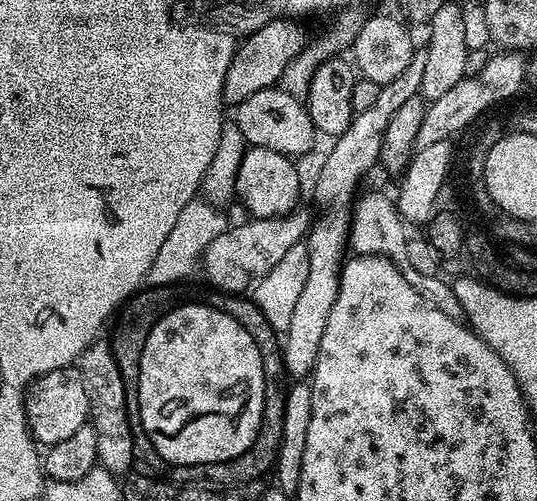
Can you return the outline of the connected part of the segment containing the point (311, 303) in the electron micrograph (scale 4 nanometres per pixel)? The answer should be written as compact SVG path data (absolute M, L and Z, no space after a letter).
M414 53L407 69L403 69L403 73L395 77L395 81L381 84L379 97L375 97L374 103L368 109L356 112L349 128L332 140L333 148L317 171L317 184L313 187L313 195L325 212L318 219L316 216L309 230L309 264L307 277L303 281L303 293L299 293L299 301L295 301L295 309L291 312L291 325L287 325L283 333L285 370L290 376L294 375L294 380L301 381L312 376L313 366L317 363L319 341L323 341L323 329L327 325L328 315L331 314L331 305L335 305L335 297L339 293L341 269L347 259L345 247L347 251L347 244L351 239L350 207L358 194L357 186L373 166L378 166L383 133L391 117L395 117L395 112L403 106L403 101L421 94L424 60L424 54Z

